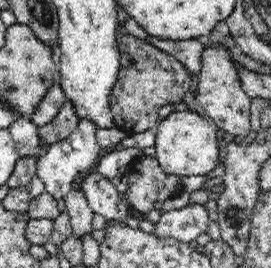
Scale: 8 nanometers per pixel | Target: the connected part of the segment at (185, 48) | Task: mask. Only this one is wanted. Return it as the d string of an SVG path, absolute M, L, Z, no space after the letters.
M150 36L150 42L168 54L176 57L191 76L200 76L202 72L202 54L206 47L203 39L166 40Z

